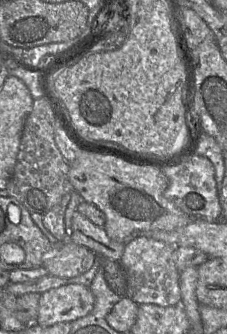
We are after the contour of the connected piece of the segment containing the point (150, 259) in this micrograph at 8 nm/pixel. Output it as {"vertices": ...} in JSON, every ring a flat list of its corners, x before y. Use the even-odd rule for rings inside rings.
{"vertices":[[134,235,126,241,119,260,126,277,126,297,140,304,170,307,181,304,180,271,174,261,175,248,147,235]]}

